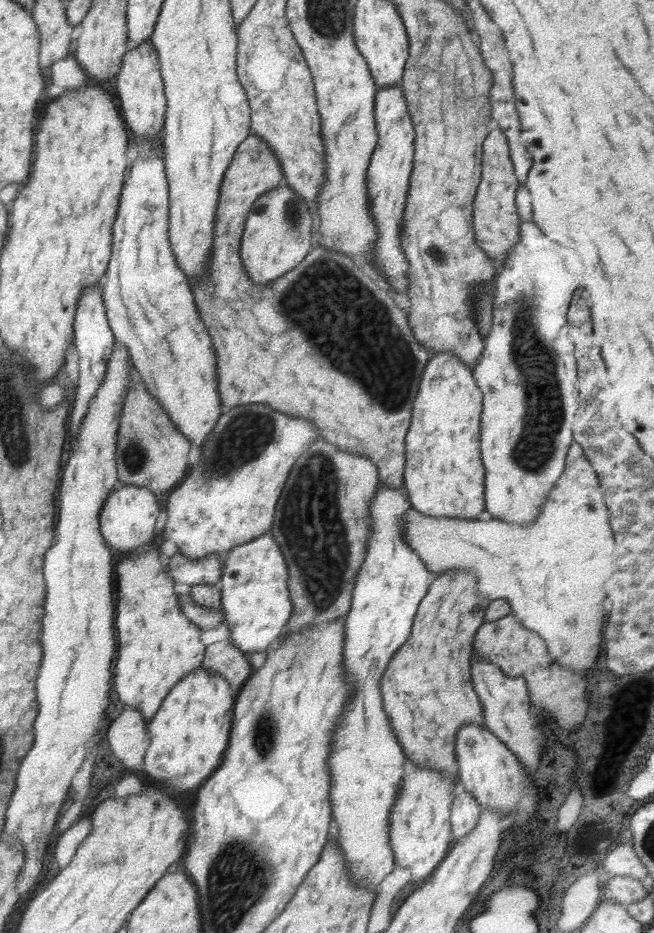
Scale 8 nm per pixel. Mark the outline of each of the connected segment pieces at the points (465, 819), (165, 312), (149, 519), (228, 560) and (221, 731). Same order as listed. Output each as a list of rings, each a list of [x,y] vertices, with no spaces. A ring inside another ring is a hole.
[[[463,789],[457,791],[450,813],[453,843],[460,842],[466,834],[474,830],[480,820],[480,814],[481,806],[476,802],[476,798]]]
[[[162,139],[158,141],[140,141],[134,140],[135,146],[139,147],[138,157],[133,161],[134,165],[130,166],[130,176],[126,177],[126,186],[123,188],[121,194],[121,204],[117,219],[114,221],[113,226],[113,256],[110,257],[110,264],[108,266],[108,272],[101,277],[99,286],[102,290],[102,295],[105,296],[105,306],[109,316],[109,326],[113,329],[113,334],[116,336],[116,343],[121,343],[124,347],[128,348],[129,354],[132,356],[132,366],[138,369],[138,373],[141,374],[142,382],[148,387],[150,394],[154,395],[158,399],[158,403],[166,409],[170,421],[177,427],[177,430],[190,442],[196,443],[202,450],[203,443],[207,440],[207,437],[211,435],[218,417],[222,415],[222,400],[218,396],[218,380],[219,375],[216,374],[216,352],[212,344],[212,338],[208,334],[207,326],[202,322],[199,315],[199,310],[195,304],[194,294],[188,280],[178,268],[178,262],[174,252],[172,252],[172,246],[170,246],[169,240],[169,184],[166,176],[166,167],[164,164],[164,143]]]
[[[123,485],[110,494],[101,510],[101,531],[106,542],[118,552],[134,552],[142,546],[150,545],[156,530],[156,518],[160,514],[160,505],[157,496],[146,487]]]
[[[272,532],[262,534],[246,544],[236,546],[224,554],[225,566],[218,587],[224,624],[230,630],[229,640],[244,655],[262,652],[280,638],[283,628],[292,614],[292,600],[288,590],[286,560]]]
[[[198,666],[196,670],[186,674],[166,694],[158,713],[148,723],[150,743],[144,753],[143,777],[147,781],[152,781],[156,786],[162,786],[170,796],[178,798],[178,800],[182,796],[188,797],[190,792],[199,789],[206,779],[210,779],[210,774],[214,774],[214,770],[218,770],[218,766],[222,764],[230,740],[235,695],[229,682],[226,682],[226,678],[222,678],[218,674],[210,674],[202,666]]]

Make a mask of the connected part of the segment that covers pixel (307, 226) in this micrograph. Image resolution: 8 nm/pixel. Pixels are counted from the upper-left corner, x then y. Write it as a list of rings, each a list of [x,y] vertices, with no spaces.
[[[288,184],[262,194],[250,208],[240,245],[240,258],[252,284],[266,286],[298,266],[312,250],[312,207]]]

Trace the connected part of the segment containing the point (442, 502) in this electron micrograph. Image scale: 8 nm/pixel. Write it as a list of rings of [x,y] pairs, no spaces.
[[[440,352],[440,354],[432,354],[431,360],[428,360],[422,380],[420,380],[420,388],[418,396],[414,400],[412,406],[412,416],[410,429],[405,437],[405,470],[404,470],[404,491],[412,504],[412,509],[429,517],[450,517],[459,519],[474,519],[480,512],[485,510],[485,468],[480,457],[480,419],[482,416],[483,396],[474,380],[473,369],[466,366],[462,360],[458,360],[452,352]]]

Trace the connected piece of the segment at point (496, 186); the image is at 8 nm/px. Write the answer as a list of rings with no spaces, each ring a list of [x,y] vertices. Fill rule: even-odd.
[[[498,126],[483,142],[482,176],[473,202],[473,227],[477,245],[488,253],[498,266],[504,264],[508,251],[518,243],[521,220],[516,210],[516,190],[520,184],[510,158],[506,135]]]

